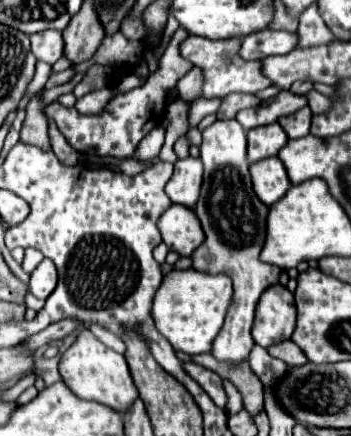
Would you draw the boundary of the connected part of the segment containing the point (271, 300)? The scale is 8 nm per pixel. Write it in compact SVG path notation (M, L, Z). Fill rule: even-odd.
M276 284L268 288L256 306L256 320L252 326L252 338L256 344L270 348L274 344L290 340L296 328L296 304L294 294L288 288Z

